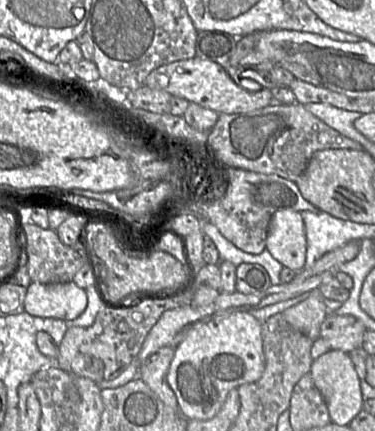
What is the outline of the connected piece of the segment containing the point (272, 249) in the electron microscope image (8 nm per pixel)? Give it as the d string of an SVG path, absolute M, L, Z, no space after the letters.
M280 209L273 214L268 226L266 249L283 267L296 272L305 267L306 236L300 212Z

